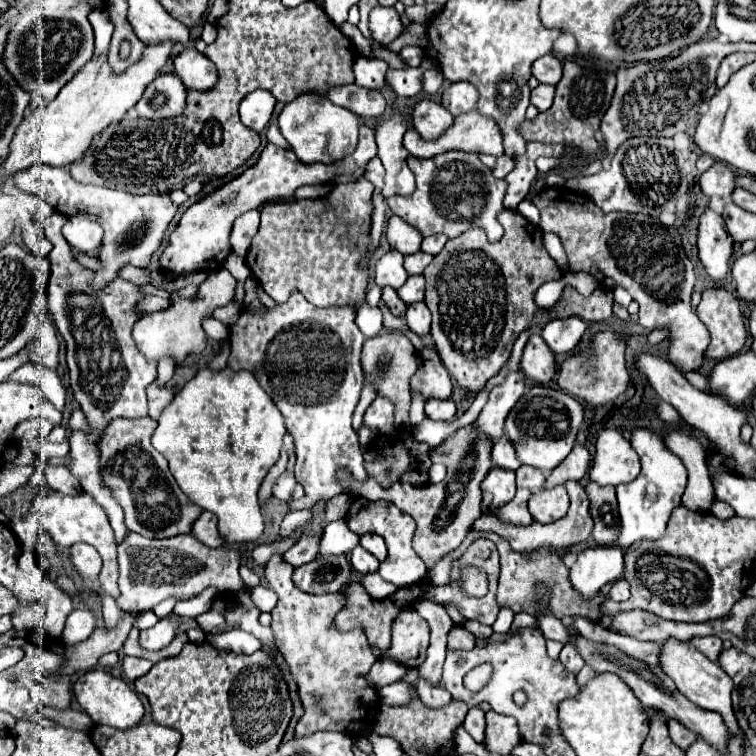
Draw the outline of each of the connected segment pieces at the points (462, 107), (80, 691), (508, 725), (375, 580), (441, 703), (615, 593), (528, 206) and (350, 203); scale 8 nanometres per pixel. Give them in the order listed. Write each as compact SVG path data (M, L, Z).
M467 81L451 83L443 91L443 107L453 115L461 115L465 111L471 111L477 105L477 89Z
M103 669L87 671L83 677L79 677L75 681L73 691L75 691L77 703L91 717L91 721L95 725L109 725L109 727L125 731L125 729L137 727L145 715L145 707L143 707L139 695L121 677L113 677L111 673L107 673Z
M487 711L485 719L487 719L487 727L485 727L485 743L483 745L491 753L511 755L511 751L521 743L515 717Z
M375 573L375 575L365 575L365 577L363 577L363 587L367 589L367 593L369 593L373 599L387 599L387 597L391 597L391 595L397 591L397 587L395 587L393 583L389 583L389 581L381 579L379 573Z
M419 679L419 681L415 683L415 687L417 687L417 693L419 693L421 701L427 703L427 707L445 707L445 703L451 701L451 695L449 695L447 689L443 689L443 687L433 687L433 685L431 685L429 681L425 681L425 679Z
M617 579L613 585L611 585L611 593L609 597L613 601L625 601L629 599L629 583L625 579Z
M525 199L525 201L521 201L519 203L519 207L517 207L517 211L525 217L525 219L529 219L531 223L539 223L539 211L537 211L537 207L529 201L529 199Z
M365 177L337 185L325 199L291 199L291 201L269 201L261 207L261 225L253 237L253 245L245 257L249 269L253 271L259 285L265 289L275 303L285 303L291 291L301 291L309 303L315 307L331 305L357 305L365 297L367 289L367 261L369 261L369 233L373 215L373 195L375 185Z

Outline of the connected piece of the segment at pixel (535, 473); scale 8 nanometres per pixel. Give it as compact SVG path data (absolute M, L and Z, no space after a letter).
M521 465L517 469L517 487L527 487L531 491L539 491L545 485L545 473L537 467Z

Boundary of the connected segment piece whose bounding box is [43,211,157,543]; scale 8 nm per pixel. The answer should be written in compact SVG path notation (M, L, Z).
M53 213L47 217L43 229L53 243L53 251L49 255L51 265L51 277L47 287L49 297L49 311L53 315L55 327L63 335L67 343L67 365L69 365L69 385L73 389L75 401L79 403L81 411L85 413L85 419L89 423L87 431L77 431L77 441L71 439L71 473L79 479L81 487L105 507L111 527L115 531L115 541L121 543L129 529L123 523L123 509L113 499L111 491L105 487L101 479L101 467L99 467L99 449L97 443L105 431L105 427L111 423L111 419L125 417L125 419L137 419L147 415L147 397L145 387L157 379L157 361L145 359L141 351L137 349L131 329L133 325L145 315L139 309L139 303L143 301L143 291L139 285L133 285L125 279L115 279L105 291L93 291L87 285L87 275L73 253L69 243L65 241L61 227L67 221L65 215Z

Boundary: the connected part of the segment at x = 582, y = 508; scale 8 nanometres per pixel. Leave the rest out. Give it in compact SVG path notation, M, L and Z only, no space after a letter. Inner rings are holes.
M567 481L565 483L567 491L569 491L569 497L571 497L571 507L567 511L565 517L561 517L559 521L553 521L549 525L541 525L537 521L533 521L531 525L513 525L513 523L505 523L501 521L495 511L485 511L481 513L479 519L475 519L473 523L473 529L477 531L493 531L497 535L501 535L503 539L507 539L511 543L511 547L519 553L529 553L537 547L545 547L545 549L559 549L559 547L571 547L575 543L581 543L581 541L587 541L589 535L591 535L591 529L593 529L593 517L589 513L589 497L585 493L585 487L579 483L579 481Z

